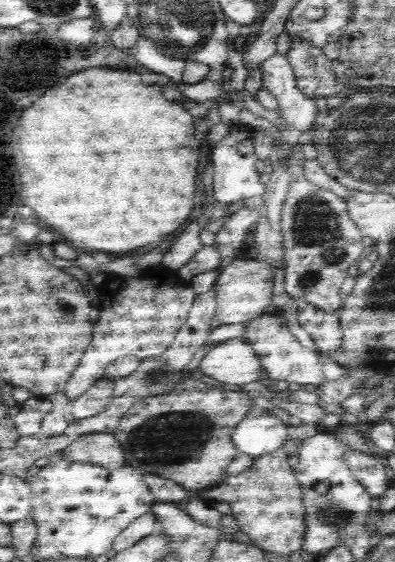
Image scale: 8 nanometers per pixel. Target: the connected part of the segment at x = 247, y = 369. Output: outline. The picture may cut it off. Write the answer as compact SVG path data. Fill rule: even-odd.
M242 337L215 343L206 351L199 365L202 373L230 385L260 380L264 371L254 348Z

